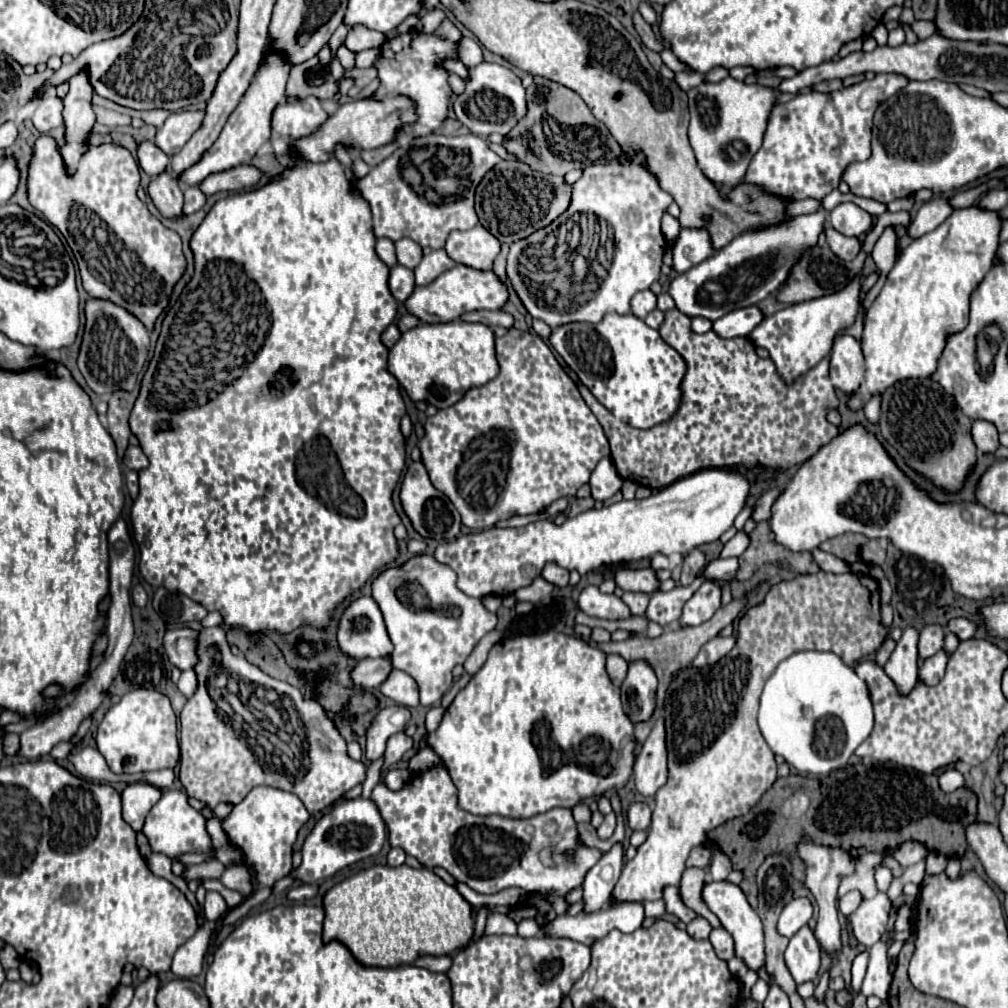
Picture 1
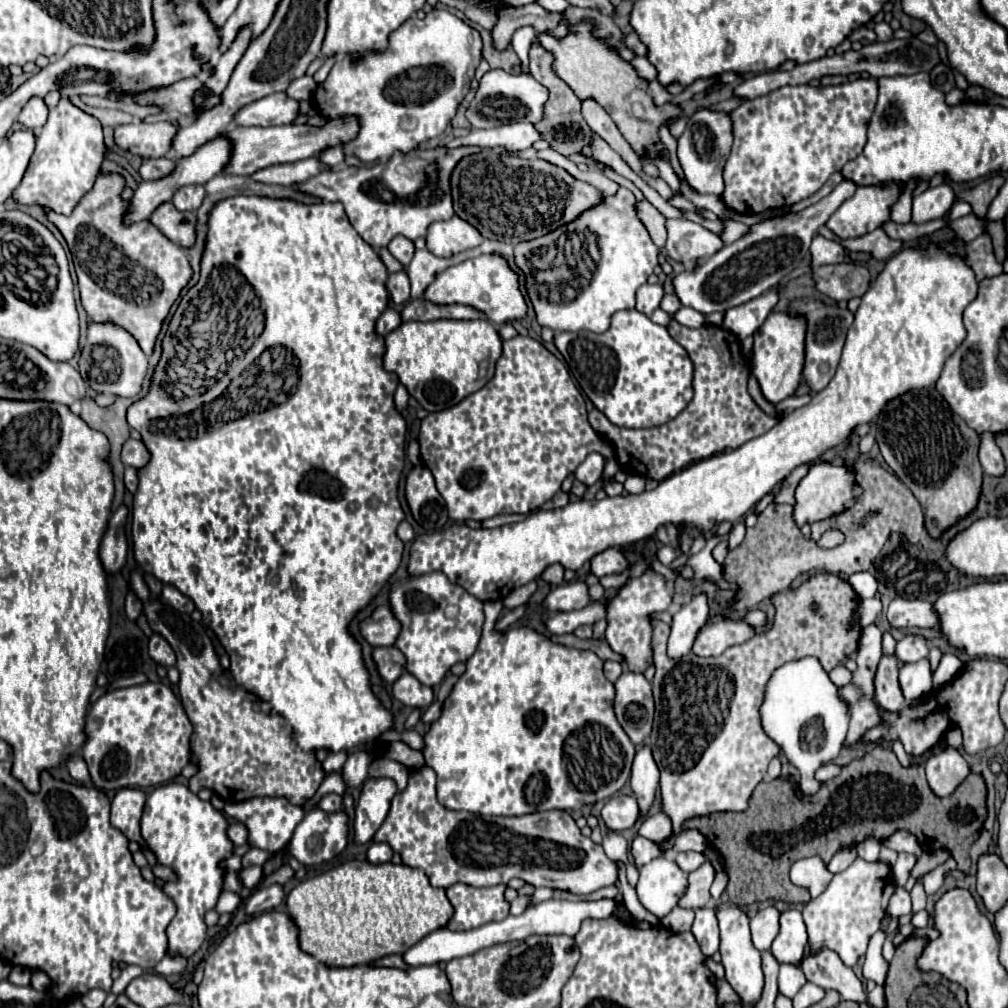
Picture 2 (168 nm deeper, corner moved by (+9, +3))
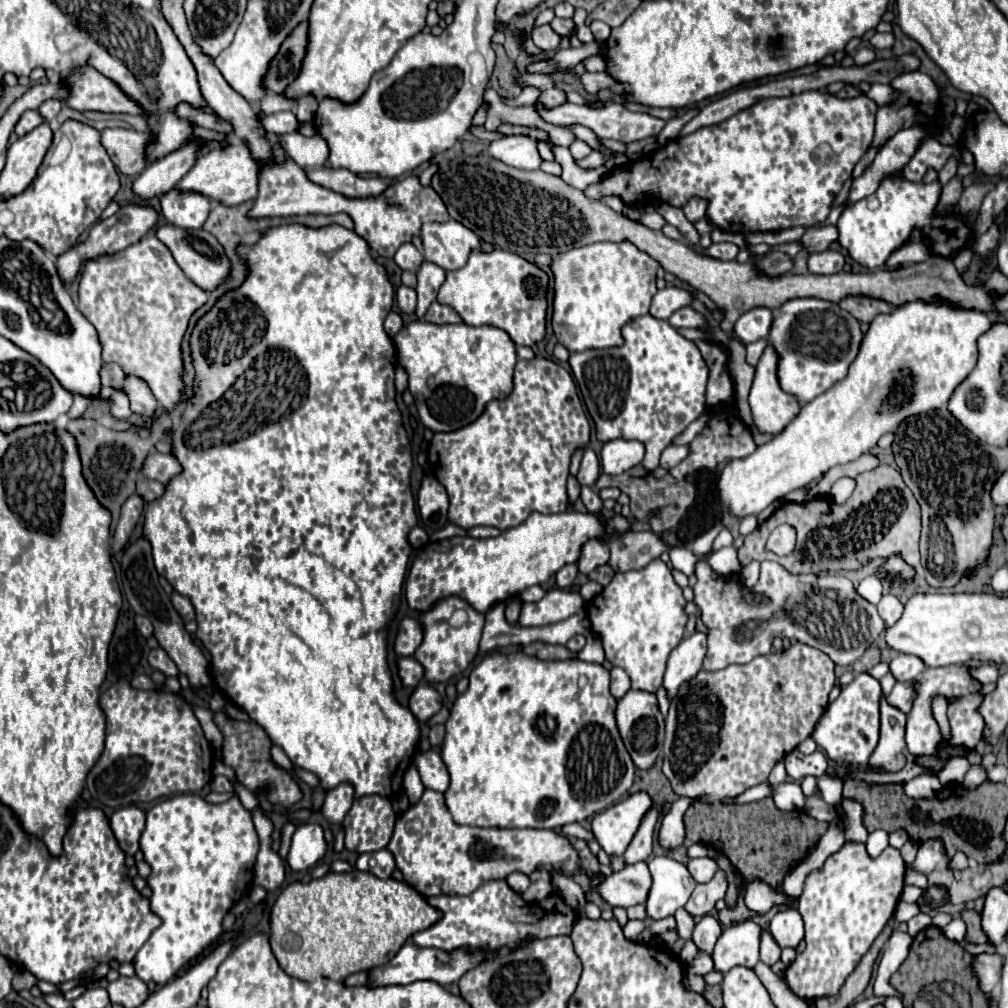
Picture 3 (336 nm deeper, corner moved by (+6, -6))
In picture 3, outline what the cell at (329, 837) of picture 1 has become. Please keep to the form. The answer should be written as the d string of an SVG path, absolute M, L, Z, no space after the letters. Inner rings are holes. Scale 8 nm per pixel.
M301 824L291 840L291 850L285 858L291 870L307 870L329 852L323 828L319 824Z

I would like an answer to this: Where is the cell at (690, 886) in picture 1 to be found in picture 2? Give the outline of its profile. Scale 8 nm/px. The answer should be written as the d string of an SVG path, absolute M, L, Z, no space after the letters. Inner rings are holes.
M706 861L702 867L698 867L696 871L690 873L688 881L688 889L686 893L680 897L680 907L686 907L686 909L700 909L700 907L706 907L710 903L710 885L714 881L714 867Z

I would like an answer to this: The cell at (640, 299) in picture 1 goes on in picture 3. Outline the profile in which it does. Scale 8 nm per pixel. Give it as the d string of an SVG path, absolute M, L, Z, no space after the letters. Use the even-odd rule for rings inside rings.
M667 286L663 290L659 290L653 300L651 300L651 308L649 308L649 314L653 318L659 318L659 320L667 320L675 310L687 306L691 302L691 294L685 292L683 288L679 286Z

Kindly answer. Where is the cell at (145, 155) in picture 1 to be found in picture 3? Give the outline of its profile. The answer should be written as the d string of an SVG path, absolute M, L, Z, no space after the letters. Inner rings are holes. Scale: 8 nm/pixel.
M173 188L161 196L161 210L169 224L179 228L201 228L209 216L209 198L199 192Z

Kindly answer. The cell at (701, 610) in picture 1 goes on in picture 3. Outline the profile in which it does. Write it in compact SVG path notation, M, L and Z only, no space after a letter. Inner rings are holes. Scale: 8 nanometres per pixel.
M695 630L691 636L685 636L679 642L679 646L669 654L663 680L667 696L673 696L673 692L677 692L677 688L685 680L691 680L701 670L705 646L707 646L707 634Z

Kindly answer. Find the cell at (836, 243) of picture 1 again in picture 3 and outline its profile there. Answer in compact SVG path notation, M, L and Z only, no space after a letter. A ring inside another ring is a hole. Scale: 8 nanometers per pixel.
M823 250L809 256L809 272L813 274L837 274L845 266L845 258L839 252Z

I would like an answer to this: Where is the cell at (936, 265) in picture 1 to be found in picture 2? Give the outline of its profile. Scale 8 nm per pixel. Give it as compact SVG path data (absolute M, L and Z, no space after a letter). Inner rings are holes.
M932 243L928 249L902 249L886 261L884 271L864 293L862 303L854 315L854 325L848 331L834 379L822 391L814 393L808 405L780 417L780 421L764 435L750 439L738 449L698 461L666 477L652 491L642 491L638 495L626 497L606 497L602 501L578 499L568 503L566 507L552 511L538 509L520 523L502 525L496 529L470 529L464 523L452 523L450 527L432 535L420 535L414 539L410 549L408 575L420 577L432 571L442 571L450 579L450 583L464 587L476 599L496 601L504 599L512 589L538 579L542 571L554 563L576 571L598 551L648 539L656 533L660 525L666 523L696 525L700 531L714 529L722 521L736 523L740 517L752 511L766 493L780 485L786 475L790 475L796 467L810 463L824 455L828 449L834 449L840 443L848 441L854 429L862 423L870 423L890 399L896 399L906 391L926 389L934 385L940 379L946 359L956 351L958 345L962 345L962 339L966 339L962 313L976 299L976 295L978 281L974 277L974 271L960 257L948 257L944 249L936 243Z

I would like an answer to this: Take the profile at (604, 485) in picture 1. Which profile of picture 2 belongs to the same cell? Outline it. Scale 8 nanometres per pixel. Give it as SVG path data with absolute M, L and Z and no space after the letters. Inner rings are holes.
M594 451L580 463L580 467L574 471L574 475L578 481L582 481L586 485L594 485L600 479L602 471L604 471L604 457Z

